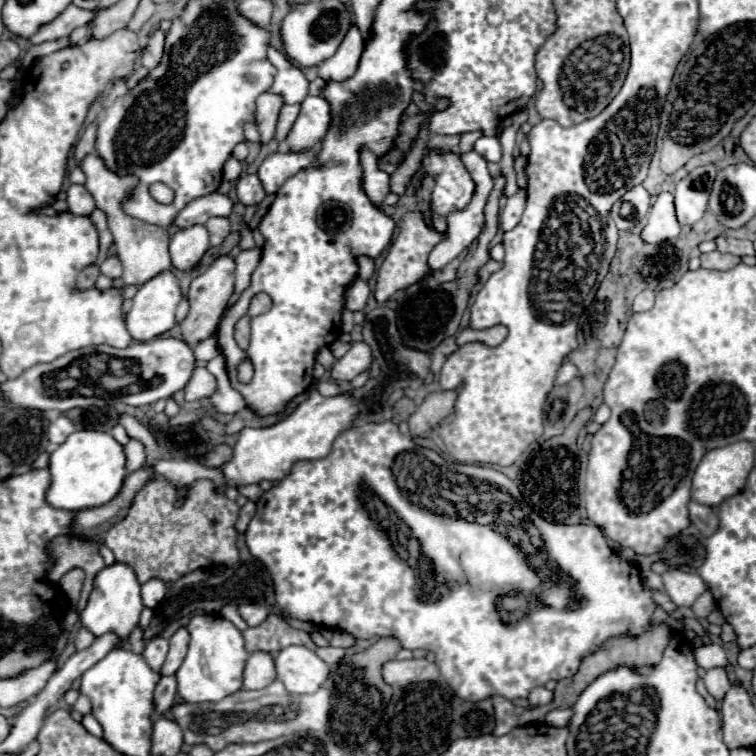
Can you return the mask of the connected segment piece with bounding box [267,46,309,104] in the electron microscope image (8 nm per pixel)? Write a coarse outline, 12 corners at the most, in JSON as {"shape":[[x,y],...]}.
{"shape":[[271,46],[267,58],[277,68],[269,92],[285,104],[303,102],[309,86],[303,72]]}

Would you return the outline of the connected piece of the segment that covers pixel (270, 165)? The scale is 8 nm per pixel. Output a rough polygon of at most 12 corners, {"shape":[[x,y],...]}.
{"shape":[[275,152],[257,176],[267,194],[307,168],[309,152]]}

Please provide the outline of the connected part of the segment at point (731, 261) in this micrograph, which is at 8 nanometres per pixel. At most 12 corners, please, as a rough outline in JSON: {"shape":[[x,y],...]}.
{"shape":[[721,252],[701,254],[701,268],[729,270],[739,256]]}

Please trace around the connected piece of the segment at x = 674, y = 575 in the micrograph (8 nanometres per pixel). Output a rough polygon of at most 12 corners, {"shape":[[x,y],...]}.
{"shape":[[667,570],[665,592],[675,606],[693,606],[707,592],[695,572]]}

